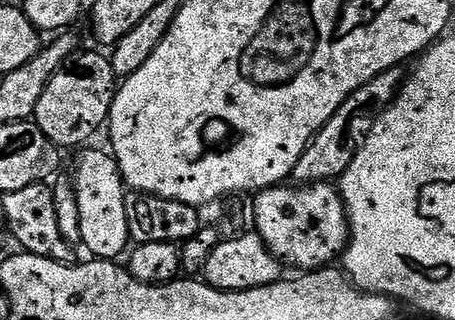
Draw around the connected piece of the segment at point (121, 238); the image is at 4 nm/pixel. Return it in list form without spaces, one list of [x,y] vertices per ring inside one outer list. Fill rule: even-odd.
[[[106,148],[82,150],[75,165],[73,188],[81,211],[81,245],[95,259],[115,259],[129,245],[129,227],[125,219],[125,182],[114,156]],[[127,245],[127,246],[126,246]]]

